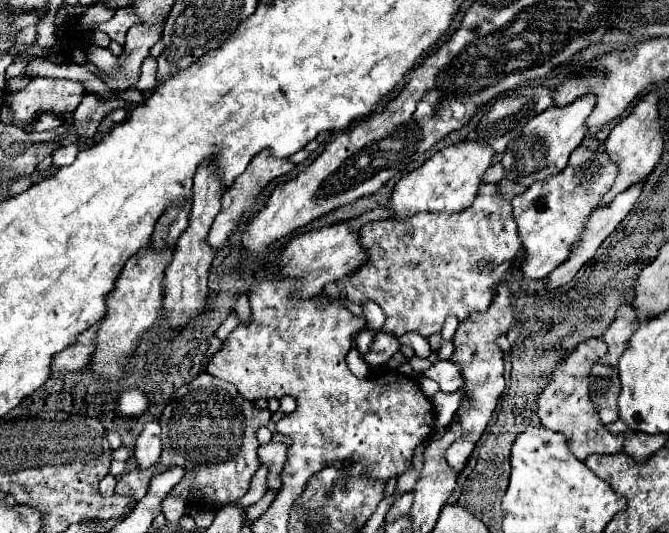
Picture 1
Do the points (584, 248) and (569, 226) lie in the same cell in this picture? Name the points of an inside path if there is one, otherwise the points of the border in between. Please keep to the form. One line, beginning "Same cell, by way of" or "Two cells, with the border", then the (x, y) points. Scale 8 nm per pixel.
Two cells, with the border (546, 280), (563, 261), (566, 261), (566, 258), (569, 258), (571, 247), (581, 237), (589, 215), (597, 208)

